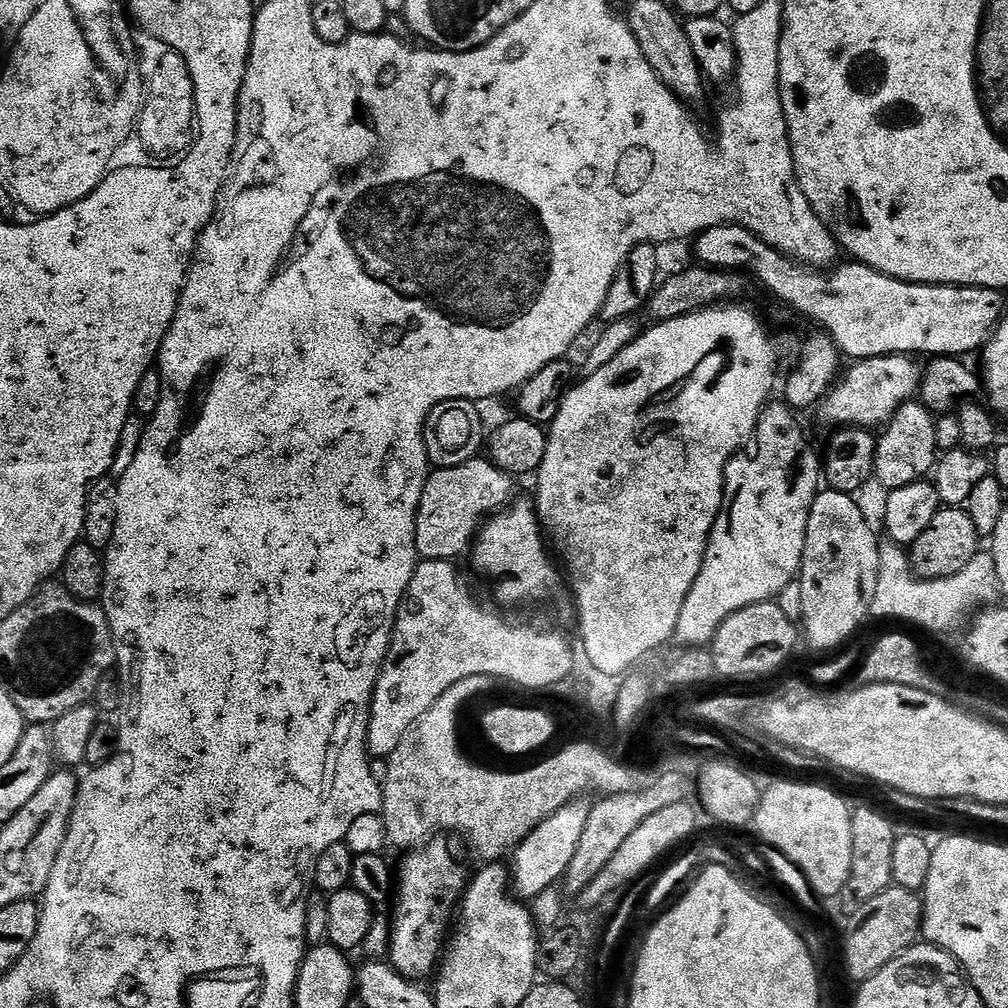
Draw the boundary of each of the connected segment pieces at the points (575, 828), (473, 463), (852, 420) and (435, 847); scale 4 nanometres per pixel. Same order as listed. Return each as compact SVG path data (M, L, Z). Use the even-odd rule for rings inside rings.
M584 798L571 800L566 806L562 806L562 810L550 814L550 818L543 820L511 853L510 884L521 901L530 902L538 894L542 894L542 890L563 881L578 842L581 841L582 830L586 827L590 807L589 801L586 801Z
M487 458L462 462L462 466L429 471L416 515L416 554L423 560L455 561L469 551L485 519L513 503L514 478Z
M911 355L879 356L855 361L852 369L849 372L847 369L820 401L818 411L821 422L842 428L869 430L887 425L892 415L919 393L921 369L918 364L916 368L915 362Z
M432 838L419 850L409 851L405 855L408 857L404 865L398 868L398 883L394 888L396 909L392 912L392 941L388 944L386 956L397 972L410 981L420 982L423 976L433 975L442 956L440 943L443 940L445 943L449 935L454 913L470 879L470 872L460 865L459 858L444 840L447 839Z

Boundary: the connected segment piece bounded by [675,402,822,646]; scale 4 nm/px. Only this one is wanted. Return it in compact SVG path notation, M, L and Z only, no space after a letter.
M769 403L761 412L748 443L724 468L724 502L712 527L698 578L694 578L694 586L686 594L686 602L682 602L682 614L678 614L675 639L681 640L681 645L711 645L720 624L730 614L746 606L775 601L782 588L797 579L810 510L822 488L822 464L819 459L804 460L804 432L792 416L795 416L793 409L787 404Z

